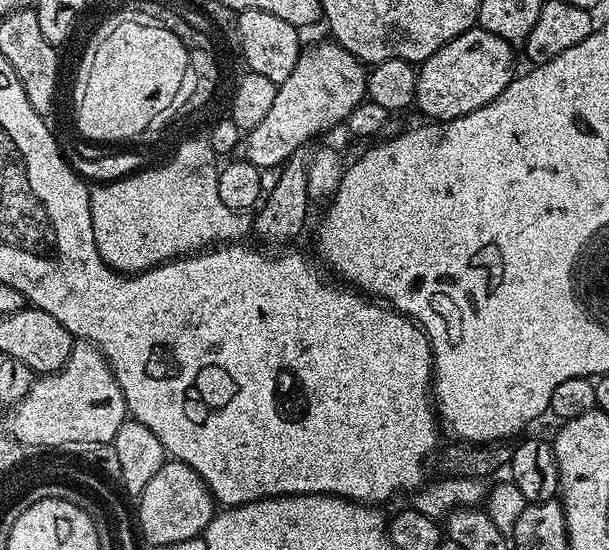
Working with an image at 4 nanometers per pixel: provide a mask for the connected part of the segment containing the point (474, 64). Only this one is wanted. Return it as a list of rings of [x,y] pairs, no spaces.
[[[478,26],[470,28],[418,65],[414,107],[419,107],[431,122],[446,122],[473,114],[473,110],[493,102],[493,98],[515,79],[515,52],[505,38],[497,38],[497,34],[489,34]]]

